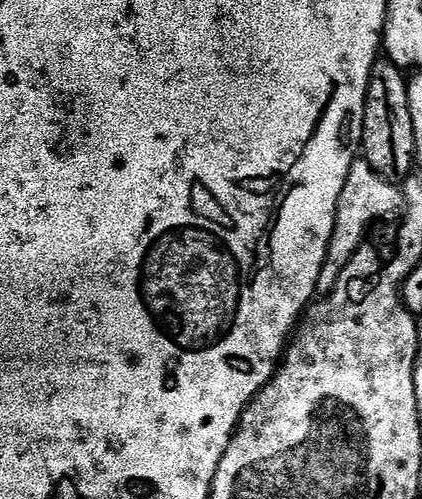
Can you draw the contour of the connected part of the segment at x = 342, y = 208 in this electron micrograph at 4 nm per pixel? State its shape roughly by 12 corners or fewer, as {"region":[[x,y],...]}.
{"region":[[364,157],[348,169],[318,278],[329,295],[366,230],[406,199]]}

